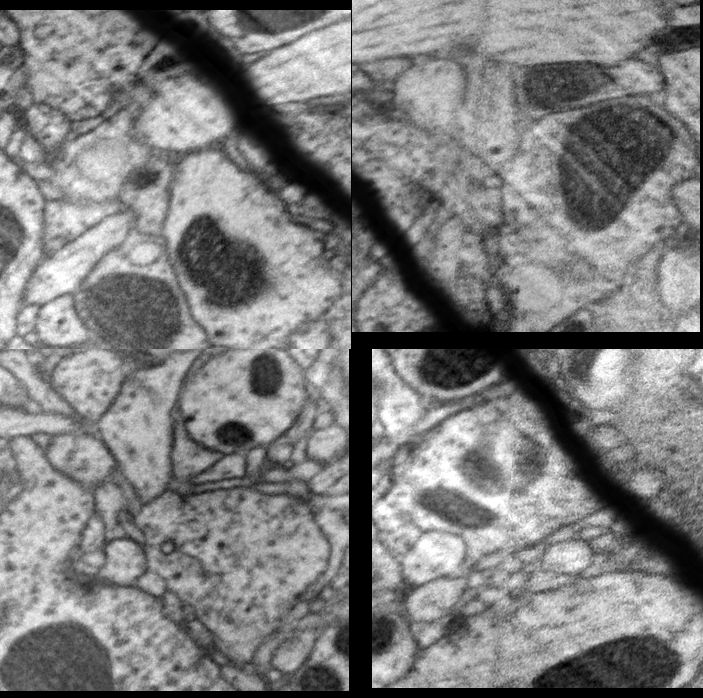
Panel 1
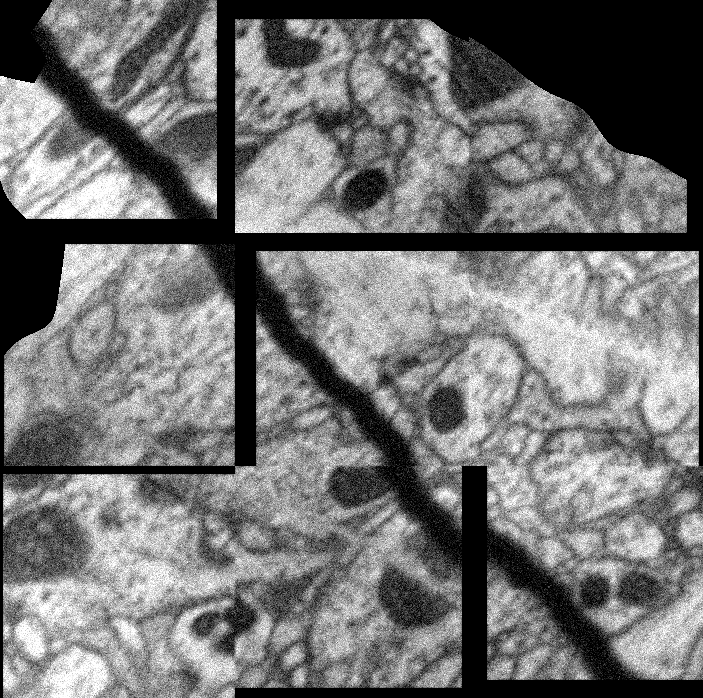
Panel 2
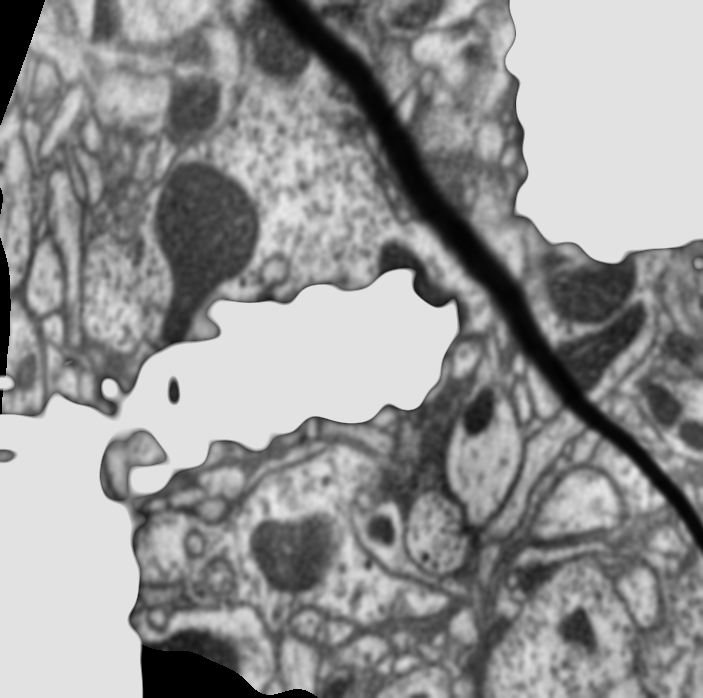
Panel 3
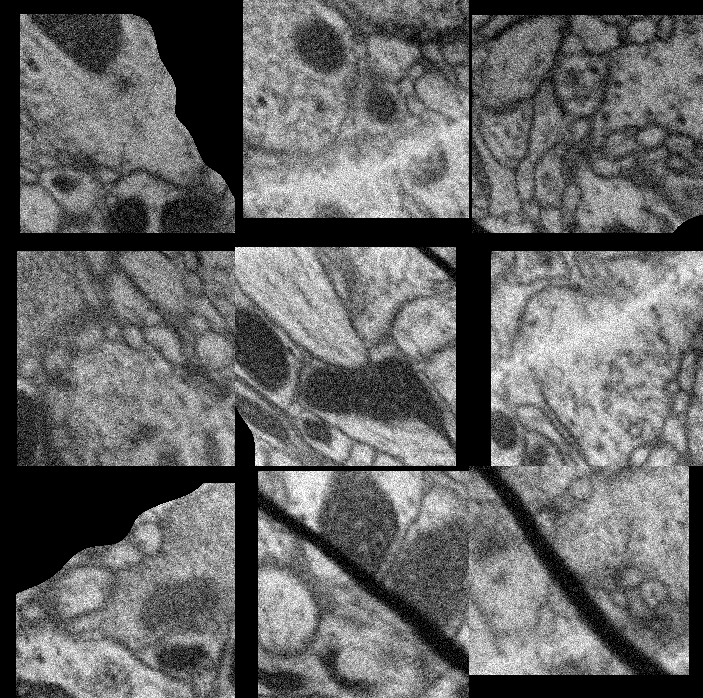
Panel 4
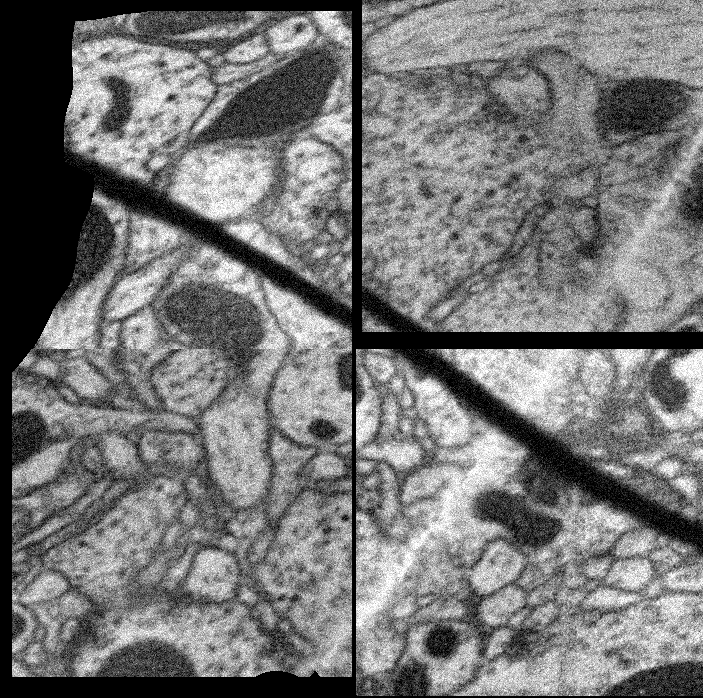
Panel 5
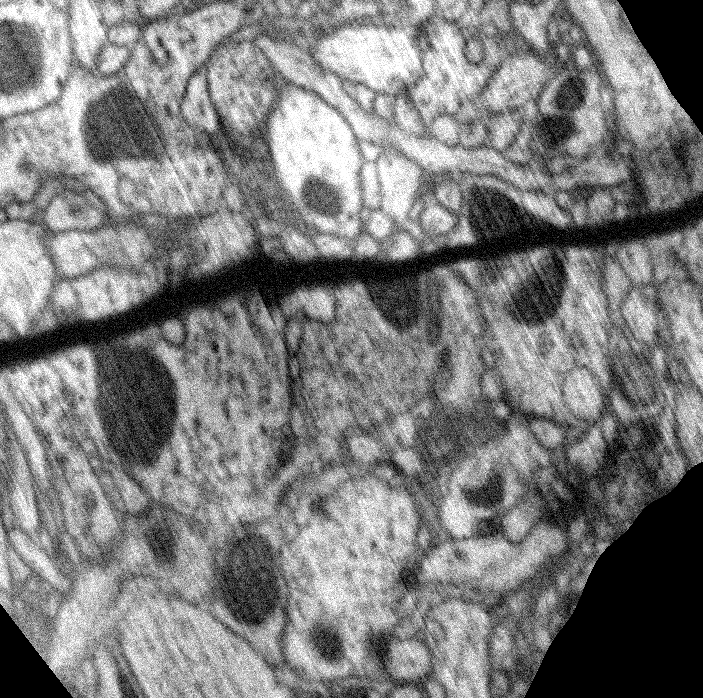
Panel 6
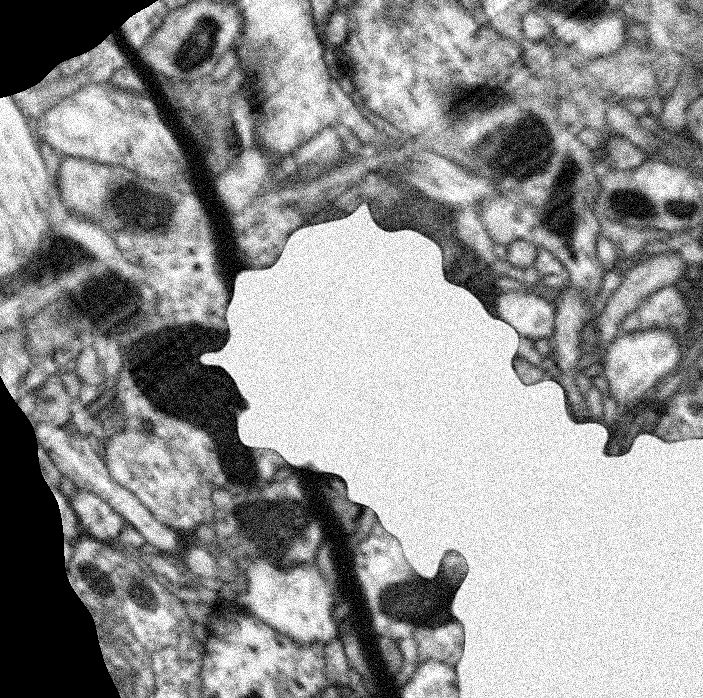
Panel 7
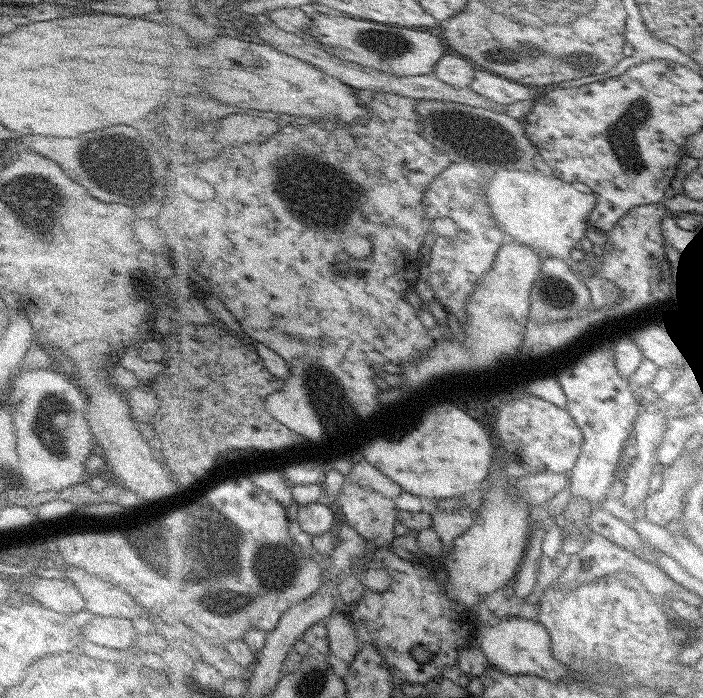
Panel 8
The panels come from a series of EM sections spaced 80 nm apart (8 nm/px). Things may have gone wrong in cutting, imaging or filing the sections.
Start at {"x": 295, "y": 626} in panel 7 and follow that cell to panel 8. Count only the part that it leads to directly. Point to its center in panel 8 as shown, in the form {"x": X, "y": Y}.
{"x": 547, "y": 214}

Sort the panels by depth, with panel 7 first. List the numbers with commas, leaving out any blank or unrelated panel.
7, 3, 6, 8, 2, 5, 1, 4

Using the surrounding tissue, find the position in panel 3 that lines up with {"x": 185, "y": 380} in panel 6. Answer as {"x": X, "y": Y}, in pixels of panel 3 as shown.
{"x": 271, "y": 223}

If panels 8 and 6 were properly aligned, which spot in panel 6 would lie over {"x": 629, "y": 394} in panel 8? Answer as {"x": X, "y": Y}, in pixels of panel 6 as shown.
{"x": 148, "y": 36}

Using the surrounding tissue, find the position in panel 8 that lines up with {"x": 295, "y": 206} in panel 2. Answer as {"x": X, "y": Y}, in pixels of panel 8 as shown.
{"x": 513, "y": 238}

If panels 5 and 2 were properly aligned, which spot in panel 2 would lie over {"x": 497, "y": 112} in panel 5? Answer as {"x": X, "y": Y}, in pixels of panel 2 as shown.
{"x": 127, "y": 339}

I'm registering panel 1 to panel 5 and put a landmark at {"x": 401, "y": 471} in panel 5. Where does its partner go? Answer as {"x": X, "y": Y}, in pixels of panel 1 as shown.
{"x": 318, "y": 453}

